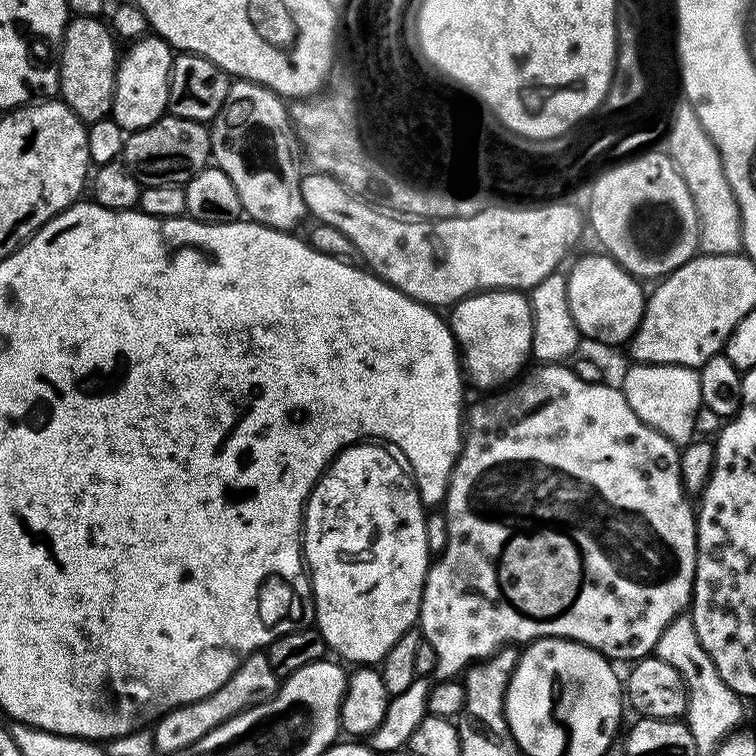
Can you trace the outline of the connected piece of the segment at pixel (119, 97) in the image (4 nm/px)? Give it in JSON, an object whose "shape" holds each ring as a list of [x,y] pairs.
{"shape":[[[155,34],[145,35],[133,43],[128,53],[119,57],[116,66],[116,89],[112,99],[111,119],[125,133],[150,126],[165,115],[168,106],[168,83],[172,73],[174,49]]]}

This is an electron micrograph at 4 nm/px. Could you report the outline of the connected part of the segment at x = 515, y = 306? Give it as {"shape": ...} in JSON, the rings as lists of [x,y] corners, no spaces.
{"shape":[[[489,289],[457,301],[451,312],[449,328],[461,354],[465,377],[471,385],[494,390],[511,381],[525,367],[523,364],[530,358],[533,338],[532,305],[525,293],[517,289]]]}

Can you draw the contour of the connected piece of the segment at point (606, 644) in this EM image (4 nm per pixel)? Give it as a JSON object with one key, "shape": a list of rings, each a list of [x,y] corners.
{"shape":[[[544,362],[536,367],[540,368],[525,371],[515,382],[485,395],[488,396],[485,400],[478,401],[473,408],[471,405],[466,412],[460,455],[452,467],[448,492],[442,501],[448,537],[443,552],[431,561],[424,579],[418,621],[422,640],[434,646],[435,675],[441,680],[459,677],[476,661],[485,660],[501,648],[527,646],[547,636],[577,640],[613,662],[637,662],[655,653],[658,638],[662,638],[666,626],[692,603],[696,577],[696,513],[693,501],[692,504],[688,501],[690,496],[680,473],[681,449],[670,438],[642,422],[638,414],[630,410],[630,402],[626,402],[619,387],[611,388],[606,382],[583,381],[571,367],[560,362]]]}

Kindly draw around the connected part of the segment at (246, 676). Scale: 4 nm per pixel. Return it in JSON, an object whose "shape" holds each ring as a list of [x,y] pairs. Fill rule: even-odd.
{"shape":[[[267,651],[251,652],[240,663],[238,670],[234,670],[234,674],[230,674],[230,678],[226,678],[226,682],[222,682],[222,686],[218,686],[218,690],[214,690],[214,694],[206,694],[206,698],[201,700],[195,700],[189,704],[179,704],[177,708],[169,708],[155,721],[152,737],[156,743],[157,753],[174,754],[178,750],[198,742],[198,738],[210,734],[210,730],[214,730],[218,726],[222,726],[222,722],[234,718],[234,714],[246,710],[258,702],[266,702],[280,689],[281,683],[282,680],[276,668],[270,666]]]}

